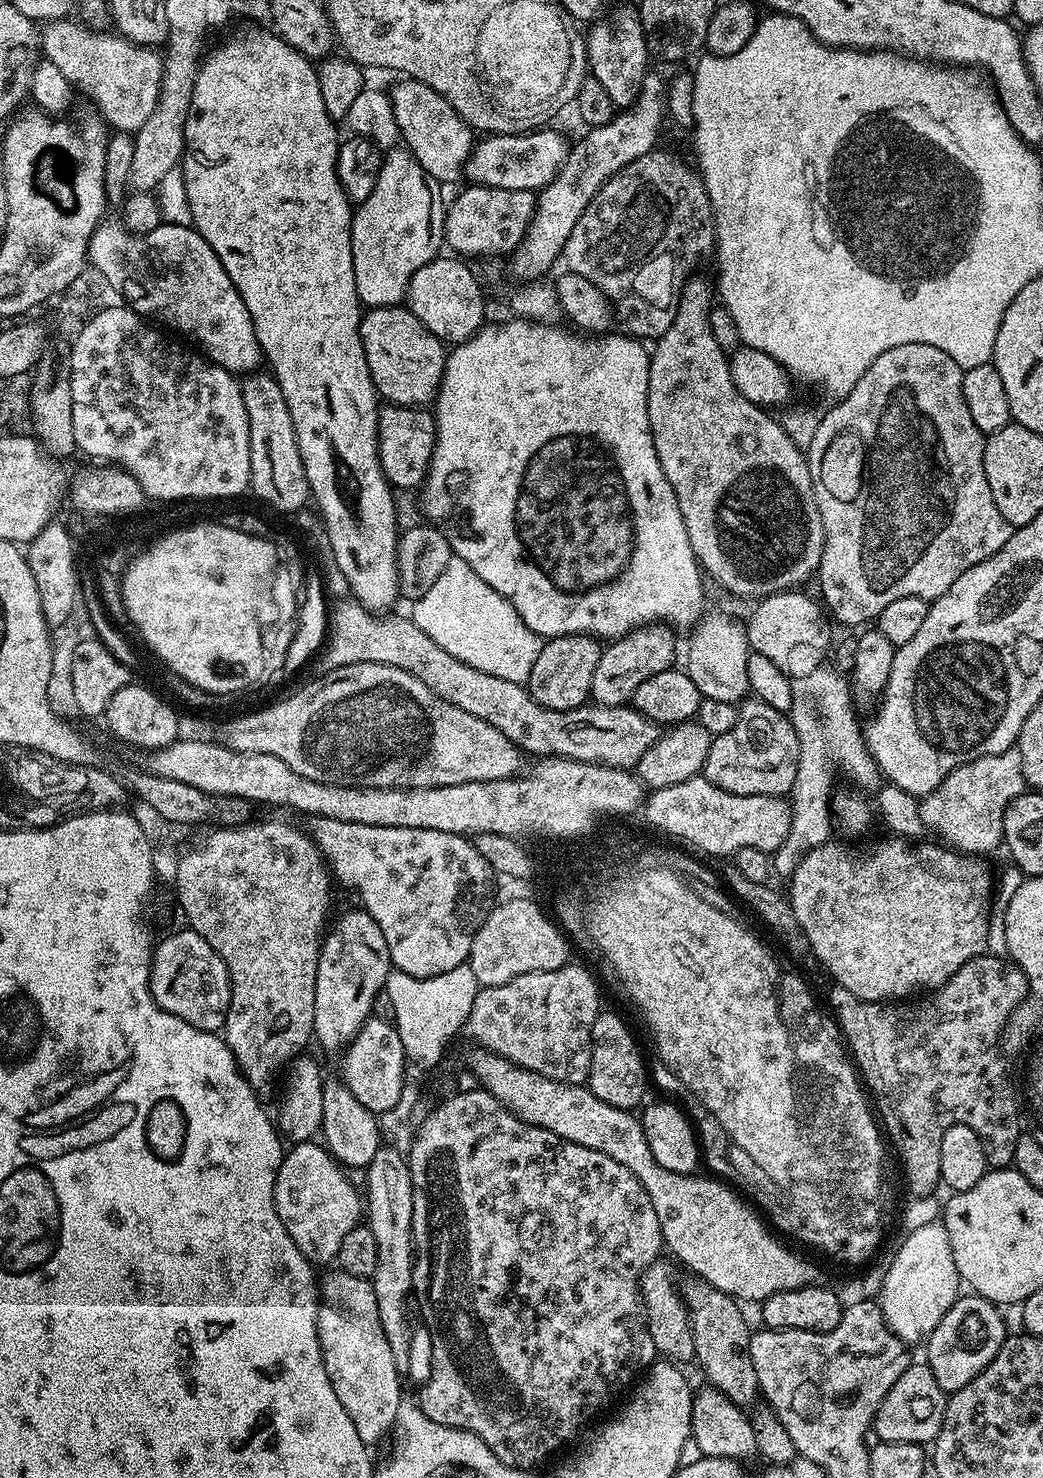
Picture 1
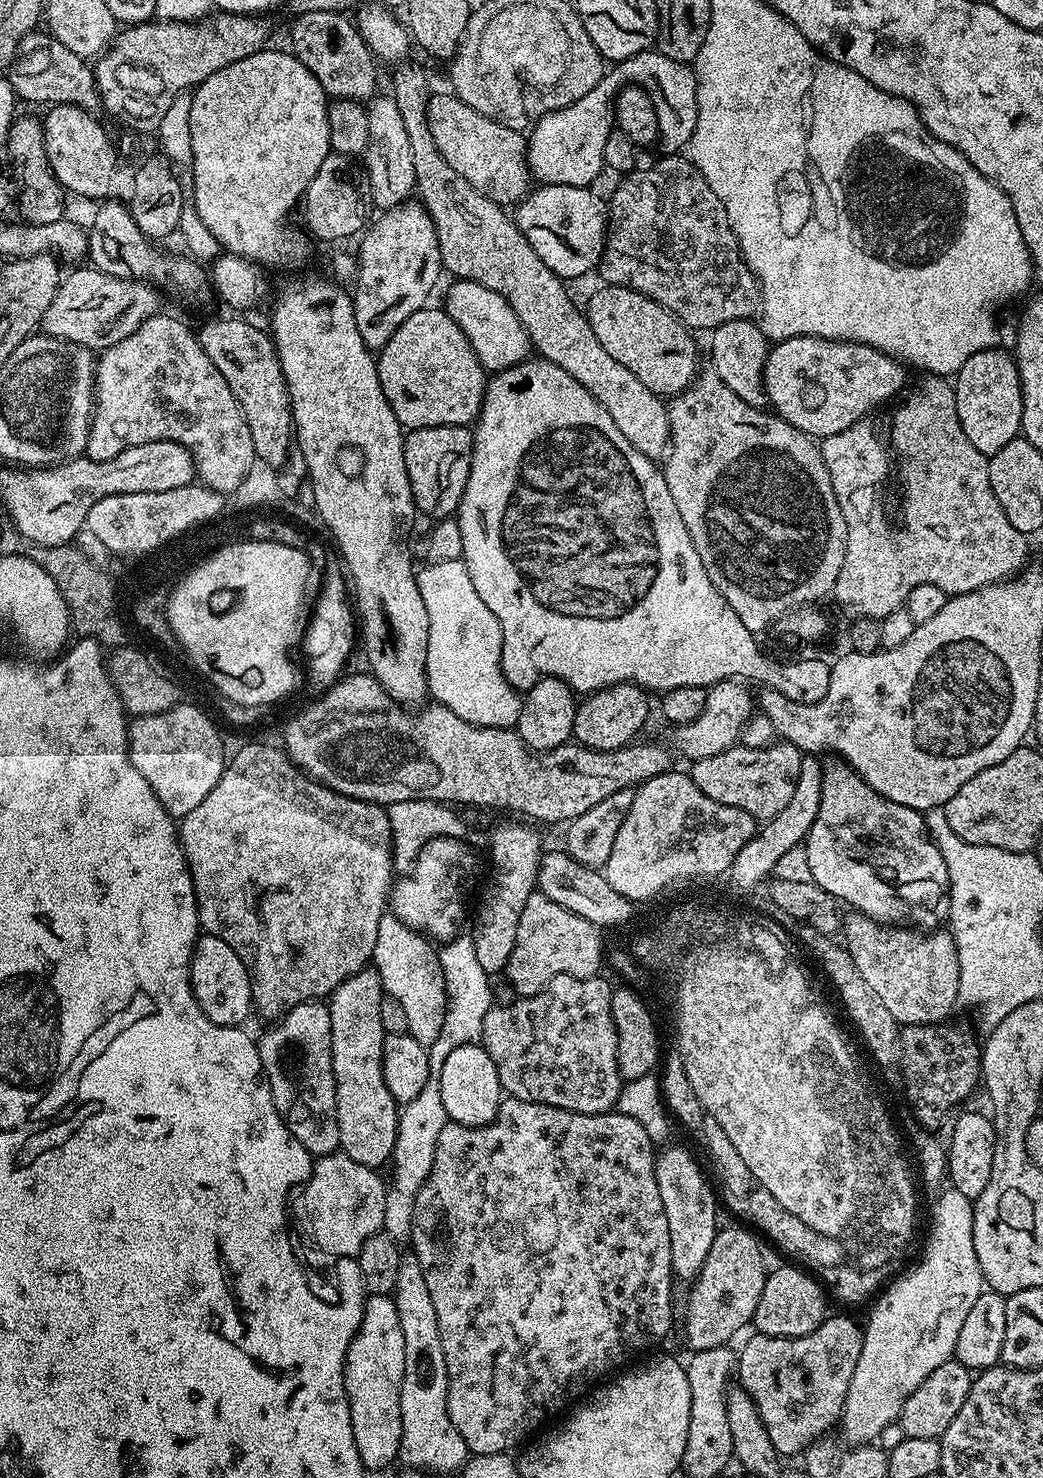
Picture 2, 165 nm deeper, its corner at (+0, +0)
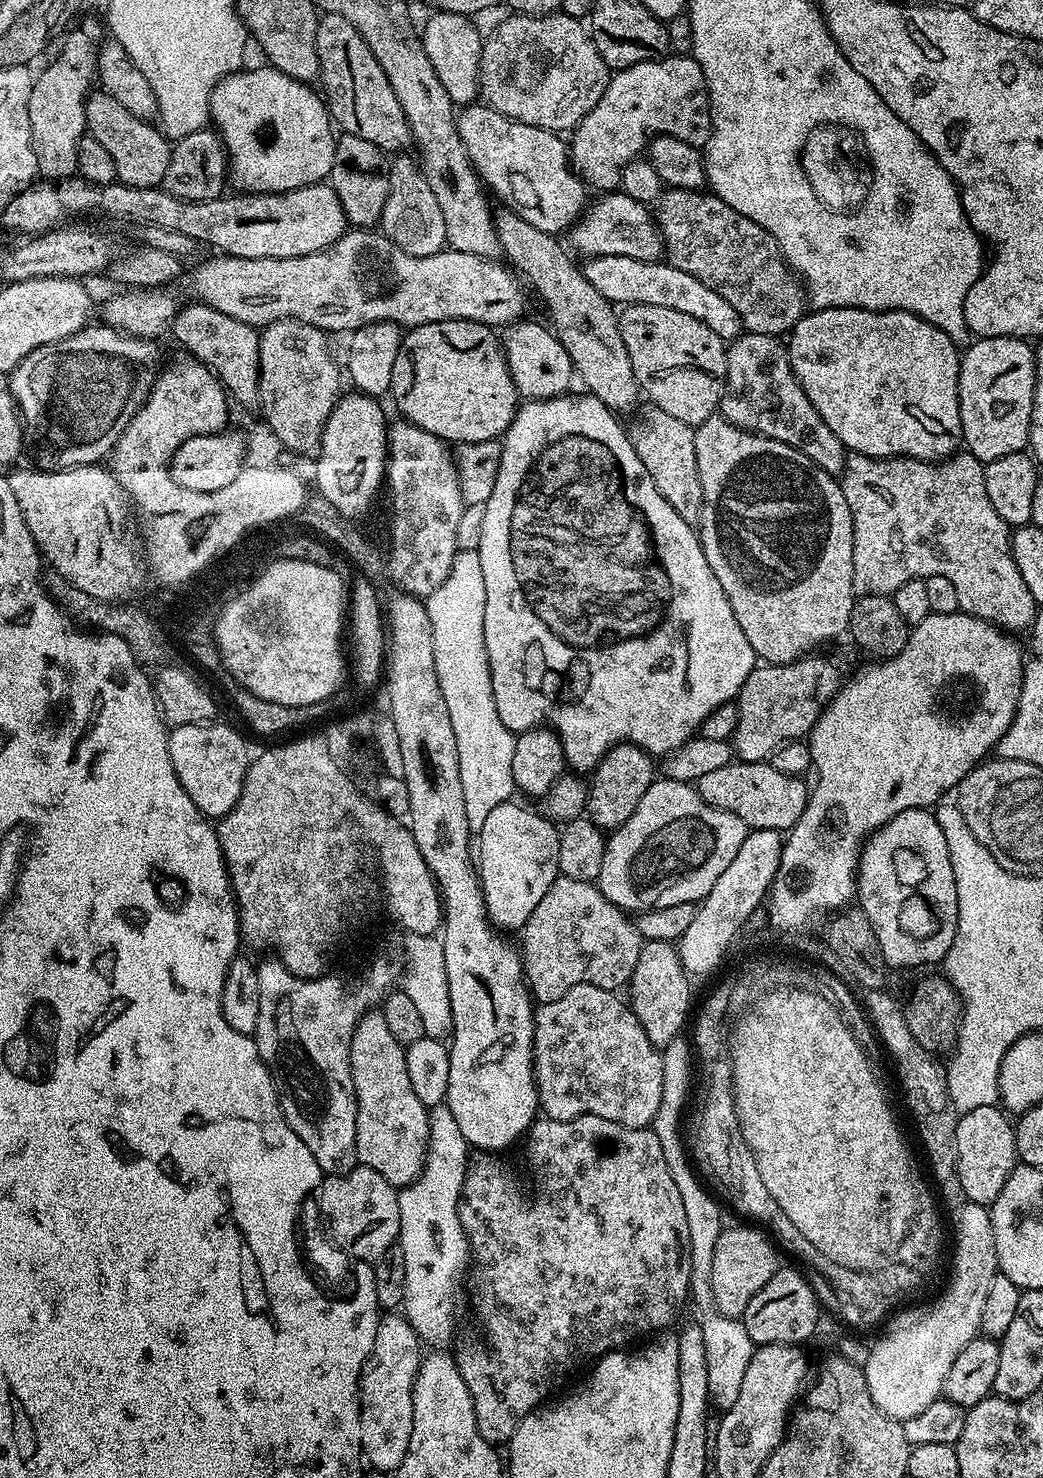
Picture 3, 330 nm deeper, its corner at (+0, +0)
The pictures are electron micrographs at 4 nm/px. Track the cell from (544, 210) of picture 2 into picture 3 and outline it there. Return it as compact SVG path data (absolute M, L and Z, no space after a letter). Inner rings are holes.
M619 190L601 195L599 199L593 212L591 209L579 223L567 229L567 243L571 251L580 258L625 256L635 260L659 261L664 250L664 240L660 236L660 229L656 227L649 205L638 202Z

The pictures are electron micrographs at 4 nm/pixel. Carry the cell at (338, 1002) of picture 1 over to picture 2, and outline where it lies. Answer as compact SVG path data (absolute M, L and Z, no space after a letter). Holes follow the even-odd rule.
M369 966L344 979L326 1000L330 1014L340 1148L354 1158L354 1162L375 1169L391 1161L400 1125L398 1105L386 1086L382 1070L386 1035L382 1026L384 995L379 974Z

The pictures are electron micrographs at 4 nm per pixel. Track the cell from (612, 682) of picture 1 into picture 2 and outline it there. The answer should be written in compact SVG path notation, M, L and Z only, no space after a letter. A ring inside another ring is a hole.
M612 684L608 688L599 688L596 692L585 695L579 701L574 718L572 740L593 748L596 752L613 752L627 748L637 739L648 720L649 693L639 684Z

